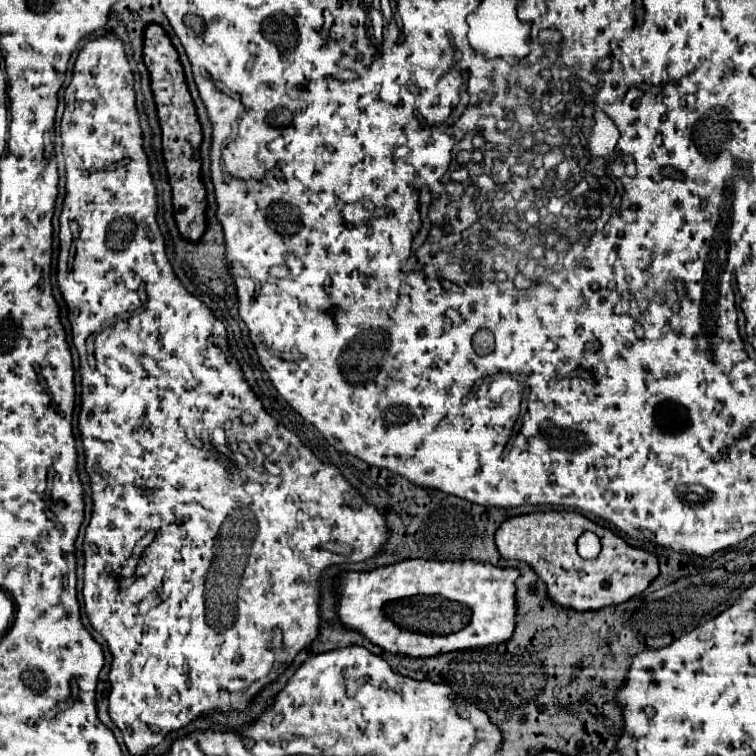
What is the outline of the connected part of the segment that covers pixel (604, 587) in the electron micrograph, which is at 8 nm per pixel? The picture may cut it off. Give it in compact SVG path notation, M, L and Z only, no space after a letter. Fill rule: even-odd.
M544 511L510 517L496 531L496 547L504 559L528 563L534 573L542 577L550 599L556 605L576 611L594 611L606 605L624 603L630 597L640 595L658 575L656 555L630 547L608 527L572 511ZM584 529L594 531L602 539L602 553L598 559L586 561L576 553L576 539Z

